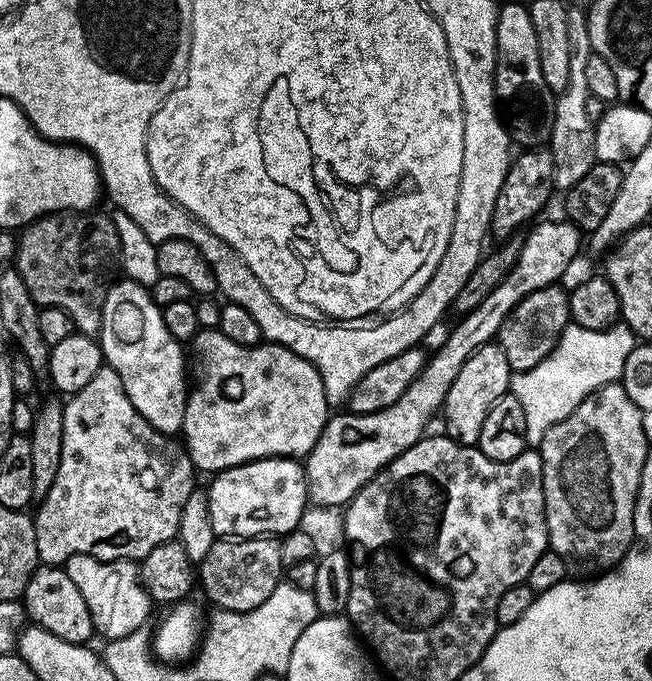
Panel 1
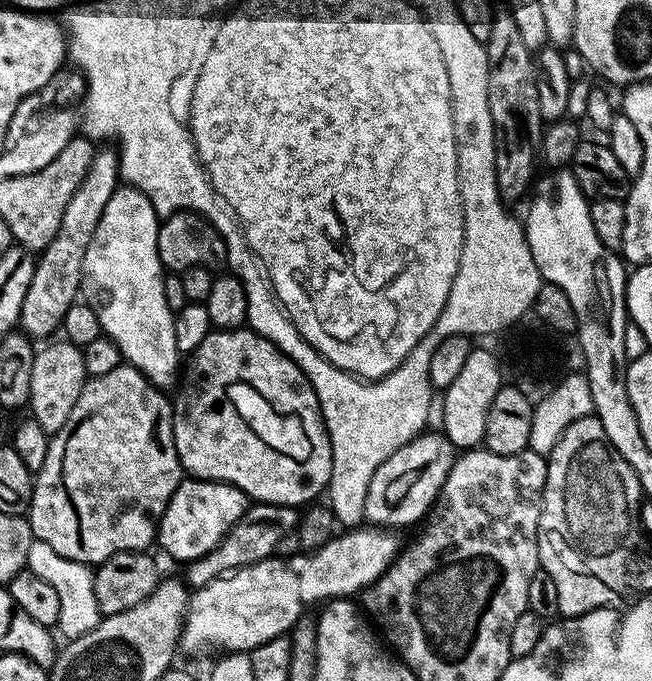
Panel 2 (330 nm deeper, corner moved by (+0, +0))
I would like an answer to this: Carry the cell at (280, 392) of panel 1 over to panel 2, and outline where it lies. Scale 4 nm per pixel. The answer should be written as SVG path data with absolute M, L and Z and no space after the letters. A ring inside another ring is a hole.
M247 327L235 330L213 330L191 353L188 369L183 369L182 379L179 381L180 393L174 396L172 405L172 429L174 430L174 442L180 455L181 469L189 477L202 480L222 480L225 484L233 484L235 488L241 488L249 501L261 504L290 504L304 506L315 501L316 496L328 487L328 480L332 476L332 447L328 441L328 432L324 429L324 416L320 413L320 403L302 370L282 350L278 350L258 333Z

